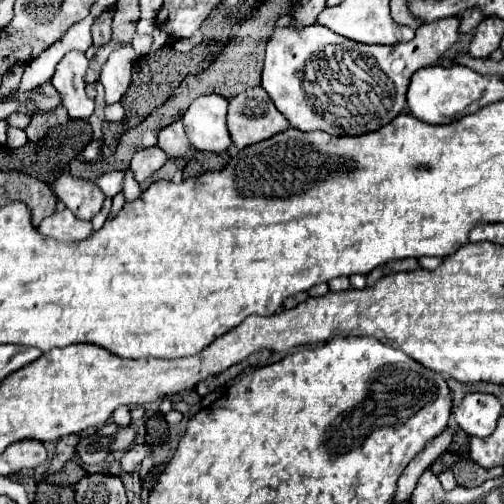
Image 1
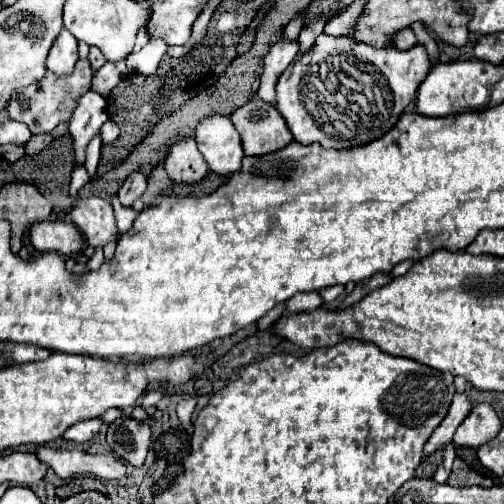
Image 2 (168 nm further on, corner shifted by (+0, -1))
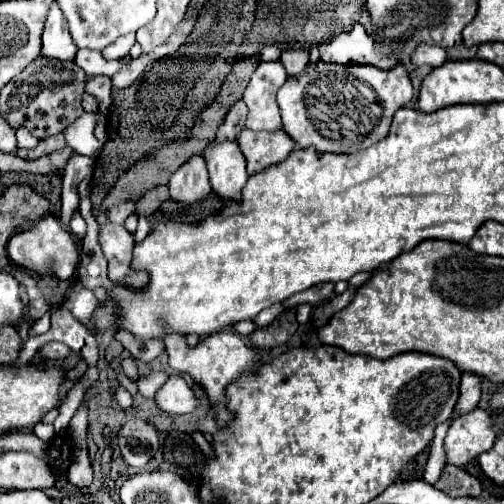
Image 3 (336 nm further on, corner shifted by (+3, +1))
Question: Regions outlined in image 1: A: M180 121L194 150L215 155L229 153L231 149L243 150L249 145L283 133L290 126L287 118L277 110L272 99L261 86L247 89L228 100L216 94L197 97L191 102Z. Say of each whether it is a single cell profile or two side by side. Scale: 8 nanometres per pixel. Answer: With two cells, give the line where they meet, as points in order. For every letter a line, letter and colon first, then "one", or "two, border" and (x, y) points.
A: two, border (228, 100), (225, 120), (233, 148)

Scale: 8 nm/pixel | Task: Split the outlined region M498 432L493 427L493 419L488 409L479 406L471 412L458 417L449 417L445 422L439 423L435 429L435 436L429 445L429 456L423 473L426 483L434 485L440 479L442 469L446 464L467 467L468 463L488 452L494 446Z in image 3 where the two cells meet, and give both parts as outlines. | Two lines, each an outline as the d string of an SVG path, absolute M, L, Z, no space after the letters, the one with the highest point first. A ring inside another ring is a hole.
M479 406L455 417L444 438L445 463L457 468L467 467L494 446L497 435L488 409Z
M449 417L445 422L439 423L435 429L435 436L429 445L429 456L423 473L423 479L426 483L434 485L440 479L442 469L446 465L444 452L444 438L450 425L453 423L454 417Z

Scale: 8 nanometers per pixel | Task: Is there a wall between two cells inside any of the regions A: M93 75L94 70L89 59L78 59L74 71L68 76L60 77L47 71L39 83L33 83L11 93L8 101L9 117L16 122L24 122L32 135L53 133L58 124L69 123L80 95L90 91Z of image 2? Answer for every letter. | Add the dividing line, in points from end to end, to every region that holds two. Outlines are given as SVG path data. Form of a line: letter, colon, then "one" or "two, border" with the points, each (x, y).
A: one

